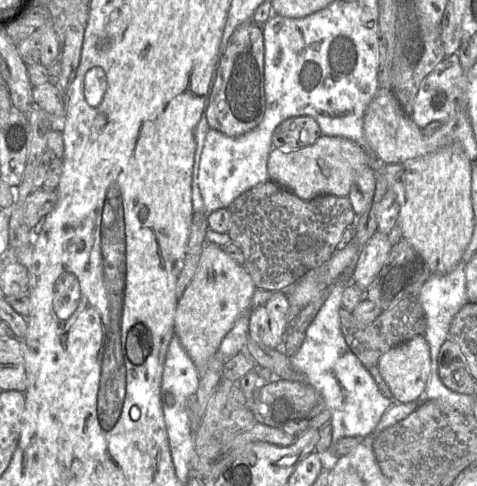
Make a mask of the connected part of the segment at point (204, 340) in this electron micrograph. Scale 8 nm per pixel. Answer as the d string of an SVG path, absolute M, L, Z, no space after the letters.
M207 240L205 241L196 273L178 300L174 323L175 335L195 364L198 376L199 368L205 367L205 364L218 351L223 338L233 328L240 315L244 311L250 311L252 297L256 289L250 274L242 265L228 256L222 247Z

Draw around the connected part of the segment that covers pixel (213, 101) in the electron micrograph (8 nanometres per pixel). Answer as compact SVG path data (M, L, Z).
M253 21L239 25L231 35L226 48L221 51L215 70L206 107L206 118L211 129L230 137L239 137L260 124L266 110L264 55L265 46L262 26L257 25Z

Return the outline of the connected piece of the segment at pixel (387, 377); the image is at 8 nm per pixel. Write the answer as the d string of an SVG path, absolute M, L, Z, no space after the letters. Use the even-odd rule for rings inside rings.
M416 336L391 348L378 360L377 367L394 397L393 403L414 402L424 393L431 371L430 348L424 336Z

